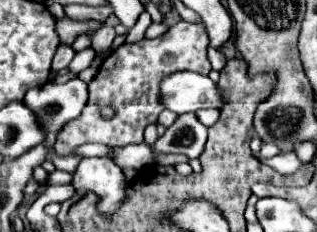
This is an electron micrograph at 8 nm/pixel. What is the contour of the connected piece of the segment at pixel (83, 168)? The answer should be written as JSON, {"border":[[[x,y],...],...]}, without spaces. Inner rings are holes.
{"border":[[[83,158],[73,174],[75,190],[91,190],[99,194],[101,214],[113,214],[125,196],[125,178],[121,168],[109,158]]]}

